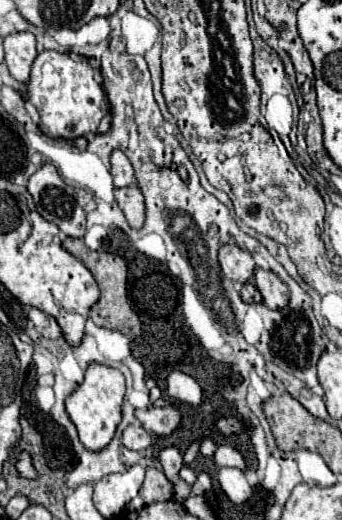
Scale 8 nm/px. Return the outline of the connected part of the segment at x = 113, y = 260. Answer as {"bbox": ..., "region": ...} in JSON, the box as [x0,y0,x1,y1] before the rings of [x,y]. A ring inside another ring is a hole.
{"bbox":[62,237,140,339],"region":[[[66,237],[62,241],[62,247],[72,253],[78,261],[82,261],[90,273],[96,277],[98,281],[98,287],[100,287],[100,299],[98,303],[92,307],[90,311],[90,319],[100,325],[100,327],[106,327],[106,329],[114,329],[114,331],[120,331],[122,335],[126,335],[128,339],[136,339],[140,335],[140,319],[138,315],[134,313],[134,309],[130,307],[128,303],[128,291],[126,291],[126,277],[128,277],[128,267],[126,267],[126,261],[118,255],[112,255],[112,253],[106,253],[106,251],[90,251],[86,245],[84,245],[84,239],[72,239],[72,237]]]}

